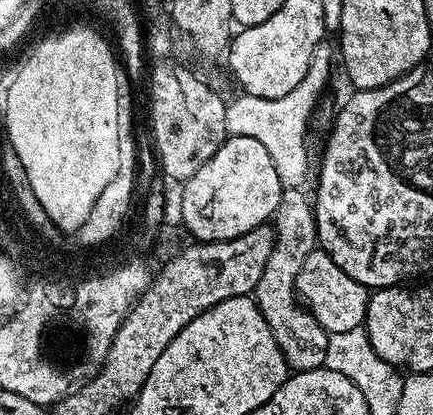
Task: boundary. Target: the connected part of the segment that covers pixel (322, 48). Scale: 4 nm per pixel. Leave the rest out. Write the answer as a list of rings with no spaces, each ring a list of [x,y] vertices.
[[[326,41],[319,42],[313,48],[313,60],[301,76],[301,84],[277,100],[265,100],[257,96],[240,93],[239,98],[230,99],[225,108],[225,128],[230,136],[253,136],[269,151],[273,159],[273,168],[277,168],[277,180],[288,190],[298,190],[304,184],[307,173],[312,173],[313,162],[307,159],[307,125],[311,122],[311,113],[331,78],[331,50]]]

